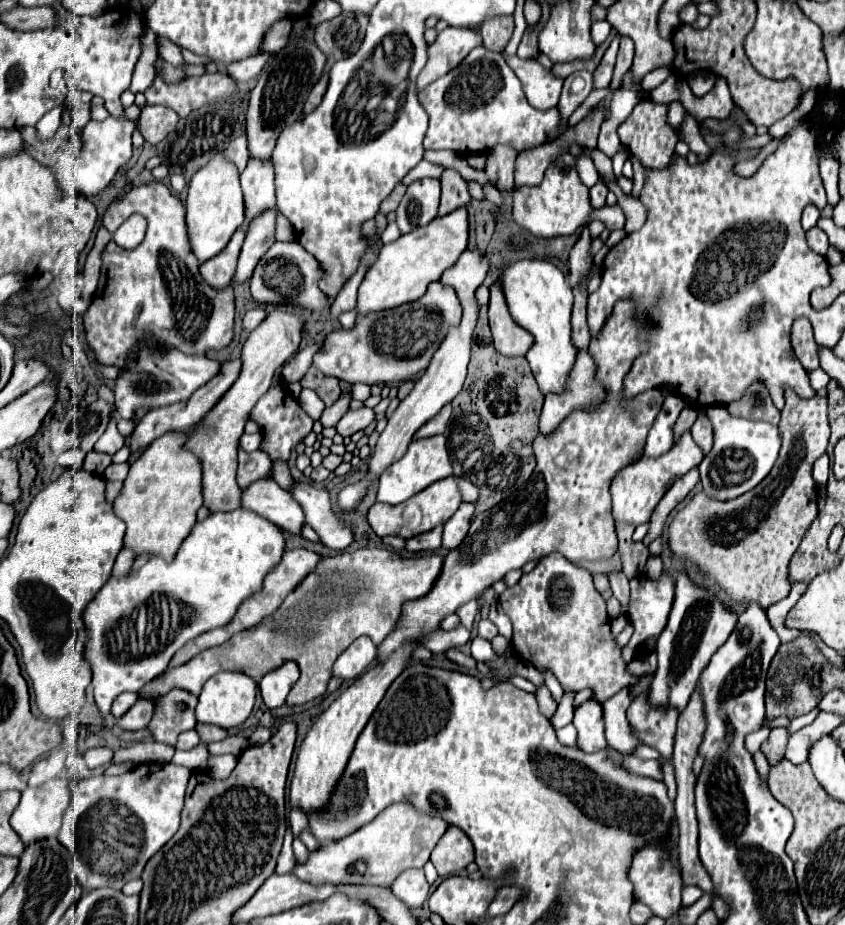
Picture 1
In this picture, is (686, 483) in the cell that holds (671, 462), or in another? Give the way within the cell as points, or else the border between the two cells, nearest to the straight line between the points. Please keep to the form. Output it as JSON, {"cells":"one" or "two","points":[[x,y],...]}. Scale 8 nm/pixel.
{"cells":"two","points":[[649,521],[656,505],[658,505],[664,493],[666,493],[668,487],[678,477],[682,477],[682,475],[686,475],[692,469],[698,468]]}

